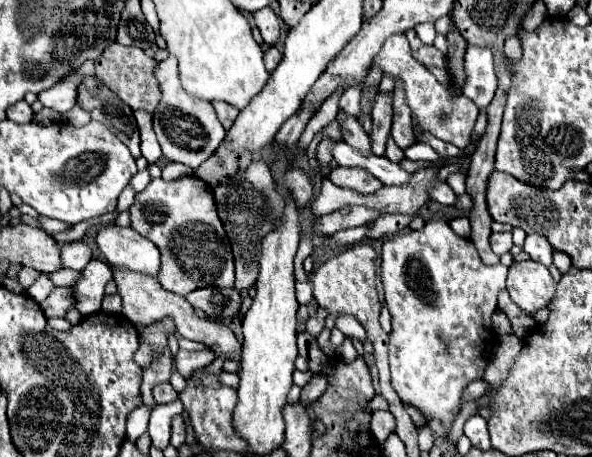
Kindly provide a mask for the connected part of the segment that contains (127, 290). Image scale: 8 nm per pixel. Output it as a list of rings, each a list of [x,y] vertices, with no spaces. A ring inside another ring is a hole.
[[[113,268],[113,274],[115,274],[113,278],[117,282],[117,292],[123,298],[123,314],[133,324],[153,324],[153,322],[163,320],[163,318],[173,318],[175,326],[177,326],[177,332],[181,336],[205,344],[211,352],[215,352],[215,356],[225,356],[227,360],[235,360],[235,362],[241,364],[241,344],[237,342],[235,334],[227,326],[223,326],[217,320],[197,318],[195,312],[193,312],[193,308],[191,308],[191,304],[181,294],[165,290],[151,276],[137,274],[137,272],[131,272],[131,270],[125,270],[125,268]]]

